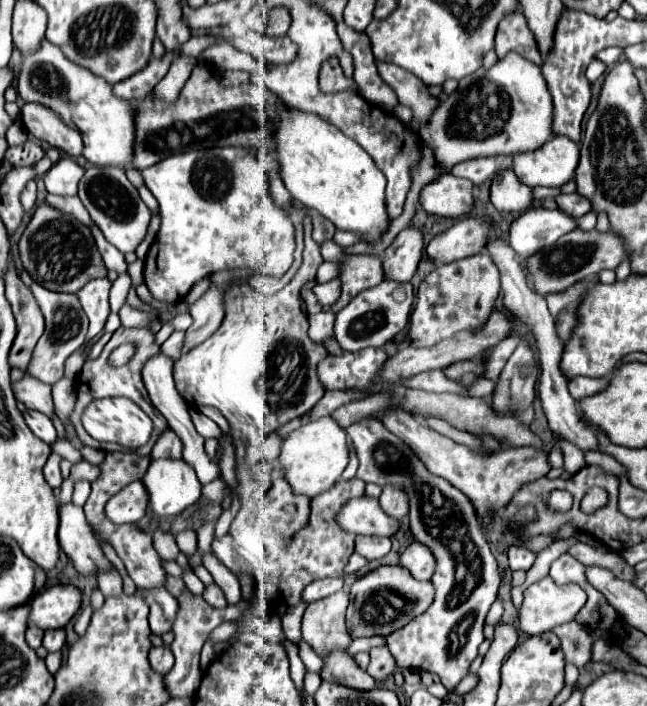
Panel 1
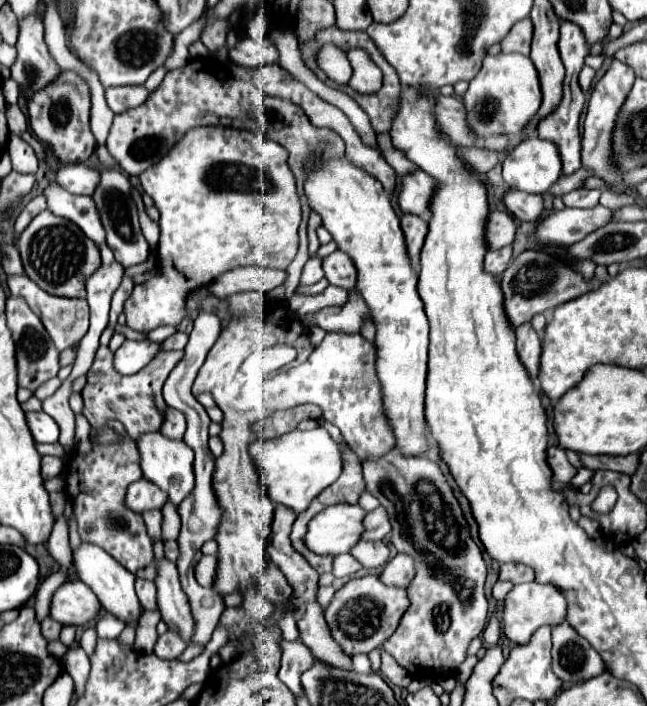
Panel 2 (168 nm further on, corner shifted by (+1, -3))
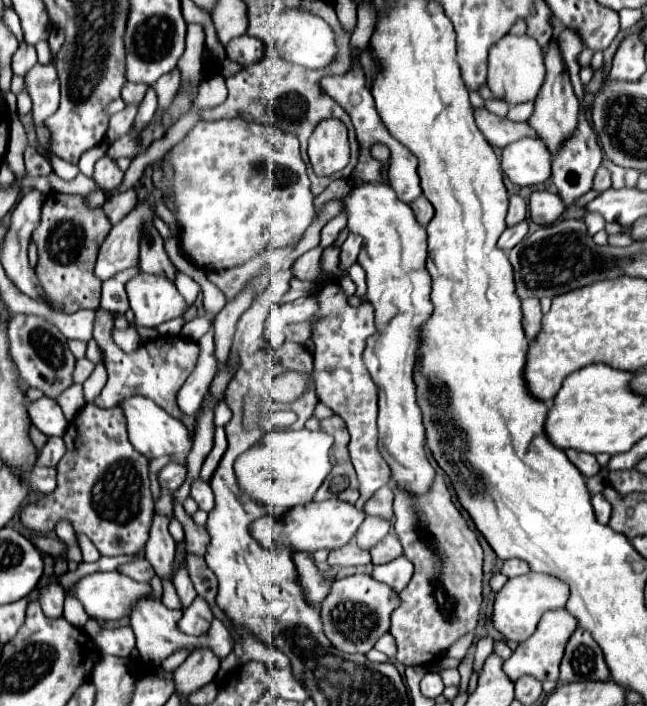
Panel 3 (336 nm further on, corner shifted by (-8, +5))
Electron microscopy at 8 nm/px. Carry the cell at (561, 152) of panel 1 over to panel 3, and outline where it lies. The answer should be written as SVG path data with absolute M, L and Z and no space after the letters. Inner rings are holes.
M523 138L501 150L501 170L517 186L537 186L551 178L551 152L543 140Z

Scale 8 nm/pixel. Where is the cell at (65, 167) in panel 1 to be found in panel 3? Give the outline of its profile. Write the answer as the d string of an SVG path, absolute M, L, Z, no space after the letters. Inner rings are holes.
M103 156L97 164L95 164L95 174L93 180L103 188L103 190L113 190L115 186L121 184L123 180L123 172L119 170L115 160L109 160L109 156Z

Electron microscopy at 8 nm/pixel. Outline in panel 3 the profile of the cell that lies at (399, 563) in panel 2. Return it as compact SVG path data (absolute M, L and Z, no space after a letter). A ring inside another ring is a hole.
M401 556L401 558L395 558L395 560L387 562L387 564L373 566L371 576L375 580L387 584L395 592L401 592L409 584L409 580L413 576L413 566L411 566L411 562L405 556Z

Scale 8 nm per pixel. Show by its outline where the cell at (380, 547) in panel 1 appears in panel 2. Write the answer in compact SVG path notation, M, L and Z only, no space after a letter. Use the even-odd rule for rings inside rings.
M362 540L362 542L358 542L358 544L350 550L350 554L352 554L364 568L384 566L384 564L388 562L388 558L390 558L390 550L388 550L388 546L386 546L382 540L378 540L378 542L366 542L366 540Z

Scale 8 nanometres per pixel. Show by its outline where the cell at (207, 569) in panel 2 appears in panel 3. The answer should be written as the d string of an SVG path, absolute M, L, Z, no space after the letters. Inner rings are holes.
M175 502L175 504L173 504L173 516L175 516L175 518L181 522L181 526L183 526L187 550L191 550L193 554L203 556L205 550L207 550L207 544L209 544L209 534L207 534L207 530L205 530L205 526L197 526L197 524L193 522L193 518L183 510L183 504L181 504L181 502Z

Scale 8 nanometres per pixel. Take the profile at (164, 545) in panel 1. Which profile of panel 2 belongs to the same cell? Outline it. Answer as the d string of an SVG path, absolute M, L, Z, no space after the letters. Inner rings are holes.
M152 510L152 512L144 512L142 514L144 522L146 522L146 528L148 528L148 534L154 542L162 540L162 512L160 510Z

